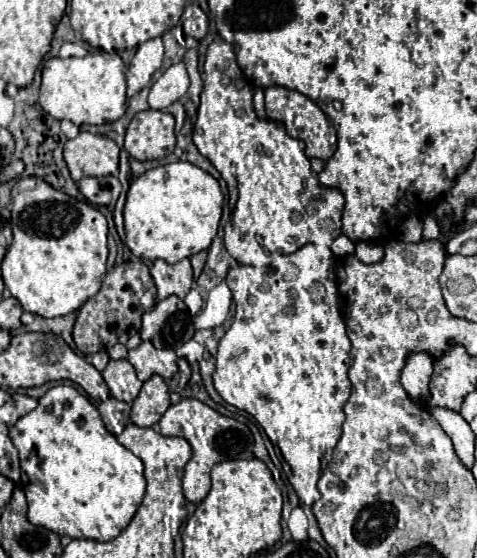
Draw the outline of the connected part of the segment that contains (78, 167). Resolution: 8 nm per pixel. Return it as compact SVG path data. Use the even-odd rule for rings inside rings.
M80 132L64 144L64 160L74 182L86 176L118 176L118 152L114 140L90 132Z

